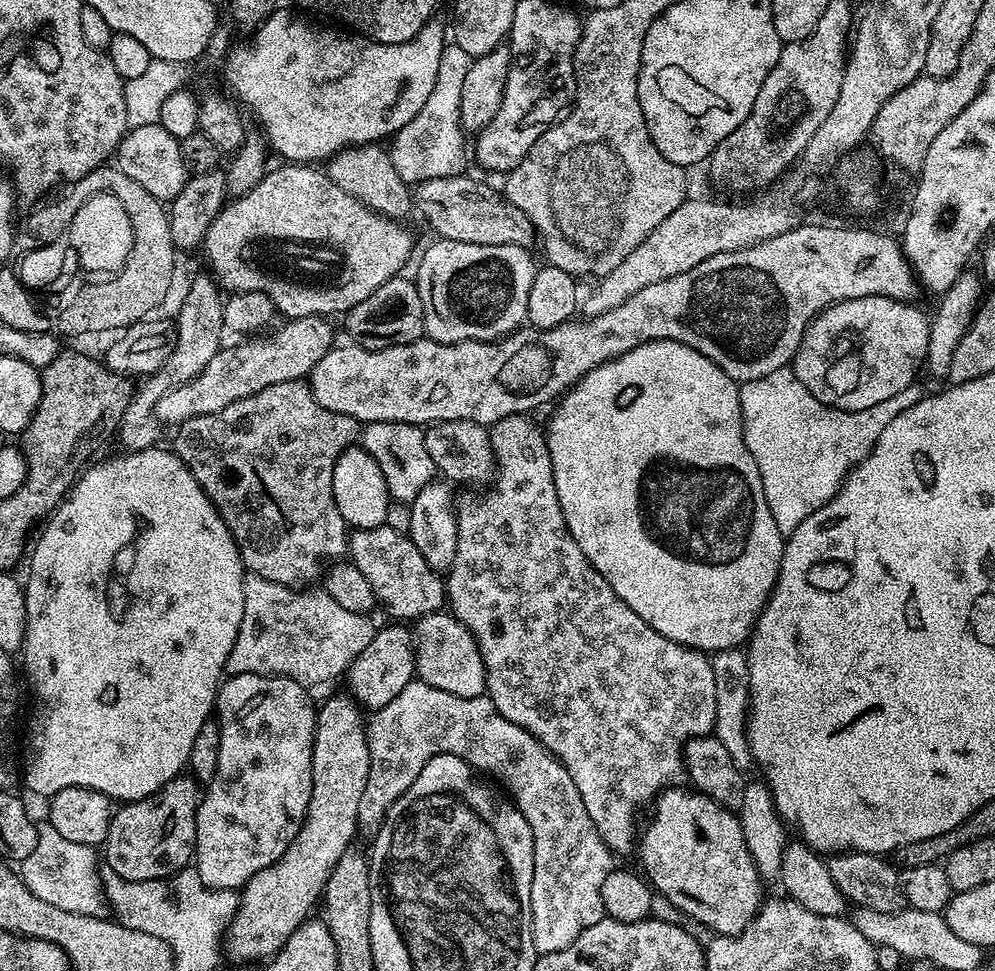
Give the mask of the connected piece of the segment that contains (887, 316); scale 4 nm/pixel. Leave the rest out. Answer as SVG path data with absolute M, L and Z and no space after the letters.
M863 296L853 300L839 300L838 303L832 304L829 308L819 312L808 323L808 327L804 329L804 337L798 346L796 356L791 362L790 367L796 373L796 380L802 382L802 386L806 386L806 390L810 390L810 394L814 398L818 398L818 402L822 402L827 408L837 408L843 412L866 410L870 406L878 406L878 402L886 402L899 397L899 392L911 386L912 379L916 376L916 371L922 368L928 354L928 326L930 320L926 312L924 316L923 310L915 308L914 305L915 303L895 300L889 296Z

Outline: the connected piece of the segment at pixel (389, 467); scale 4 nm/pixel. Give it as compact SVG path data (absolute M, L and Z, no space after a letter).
M380 421L363 425L359 443L368 451L370 458L378 462L378 470L382 470L382 478L386 478L388 495L393 501L411 505L412 500L418 498L422 489L433 483L437 475L437 468L426 452L424 431L421 425L406 422Z

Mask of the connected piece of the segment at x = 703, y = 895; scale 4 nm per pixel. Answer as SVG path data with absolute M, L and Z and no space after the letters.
M669 786L655 797L656 809L652 812L652 821L642 828L642 835L638 840L641 864L639 867L649 885L659 895L661 892L663 899L671 904L677 913L685 912L690 919L713 928L711 931L717 936L736 936L756 917L762 903L762 877L746 846L739 815L714 802L703 792L680 787Z

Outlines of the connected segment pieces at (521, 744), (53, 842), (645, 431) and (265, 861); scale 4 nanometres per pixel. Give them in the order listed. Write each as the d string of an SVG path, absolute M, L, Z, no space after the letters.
M419 678L407 684L398 698L375 709L373 716L376 717L370 720L366 728L370 774L366 778L366 790L362 790L362 802L358 802L358 825L363 831L365 828L368 834L375 833L388 807L410 787L418 774L422 774L422 766L426 766L430 758L442 754L457 756L472 765L477 773L485 777L493 776L488 778L507 793L522 818L530 822L530 830L534 834L534 878L530 882L530 910L532 941L537 953L566 950L566 946L570 946L570 942L574 942L582 930L605 919L602 882L606 882L606 874L614 867L614 853L606 846L606 842L602 842L594 822L590 822L590 814L586 814L586 806L582 802L582 794L578 794L578 786L574 786L574 778L570 778L560 761L547 752L534 736L522 730L522 726L507 720L487 695L459 697L423 684Z
M47 822L39 825L38 844L34 851L22 861L18 871L20 879L42 902L58 906L58 910L70 910L83 916L103 917L106 912L104 886L100 883L98 856L91 847L62 838L58 830Z
M648 340L637 348L591 368L571 388L559 397L552 421L546 424L546 439L550 450L550 462L554 474L554 486L558 490L558 502L566 518L566 526L578 542L578 550L606 578L606 582L658 634L687 648L711 654L727 648L740 648L747 641L755 624L776 585L780 563L784 553L785 533L778 530L778 522L766 506L766 494L762 490L762 478L758 466L744 441L744 419L740 405L740 384L731 380L710 358L698 354L690 346L677 340Z
M238 672L229 675L216 690L214 719L220 725L220 745L218 746L218 770L214 770L214 778L203 789L200 797L200 808L196 811L196 851L194 853L194 870L200 876L200 881L207 888L243 889L245 882L258 874L258 870L268 868L290 846L290 842L298 834L304 815L308 812L310 790L312 789L312 739L316 733L317 705L312 705L308 697L309 689L288 676L263 676L253 672Z

